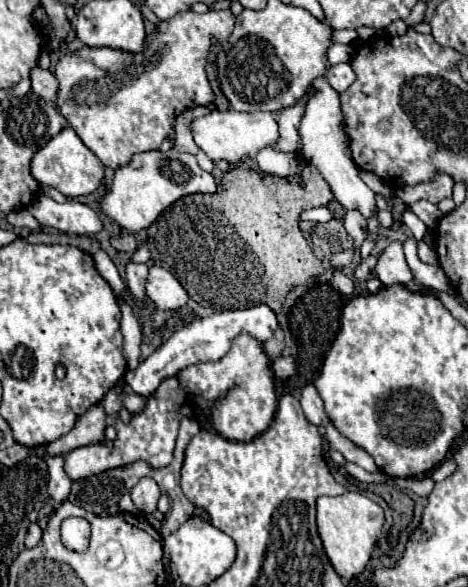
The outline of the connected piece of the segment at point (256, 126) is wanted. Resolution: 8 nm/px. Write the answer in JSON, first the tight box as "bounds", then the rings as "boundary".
{"bounds":[192,112,278,164],"boundary":[[[210,112],[206,116],[194,118],[192,124],[192,136],[198,148],[202,148],[212,162],[228,160],[230,164],[236,164],[238,160],[256,154],[260,148],[272,146],[278,140],[278,126],[274,120],[274,114],[270,112]]]}

